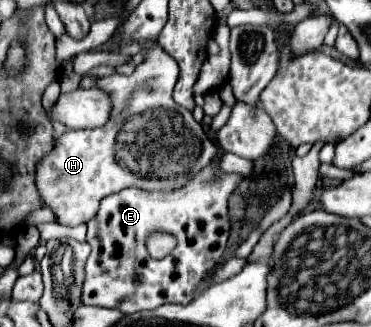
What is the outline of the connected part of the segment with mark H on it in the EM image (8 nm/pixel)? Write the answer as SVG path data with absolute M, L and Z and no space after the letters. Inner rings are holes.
M149 42L149 46L143 50L145 62L135 68L131 76L107 76L99 78L97 86L101 90L107 90L113 96L113 112L111 120L93 130L71 130L63 134L57 142L51 154L47 154L37 168L37 188L39 194L55 214L57 220L65 226L79 226L87 224L91 218L95 218L99 210L99 202L123 188L135 186L149 192L171 192L183 188L189 180L193 180L205 166L219 160L219 146L205 134L201 124L193 118L191 110L179 106L173 100L173 88L179 78L179 66L175 60L167 56L159 48L157 42ZM195 136L199 136L199 144L203 144L203 152L195 156Z

